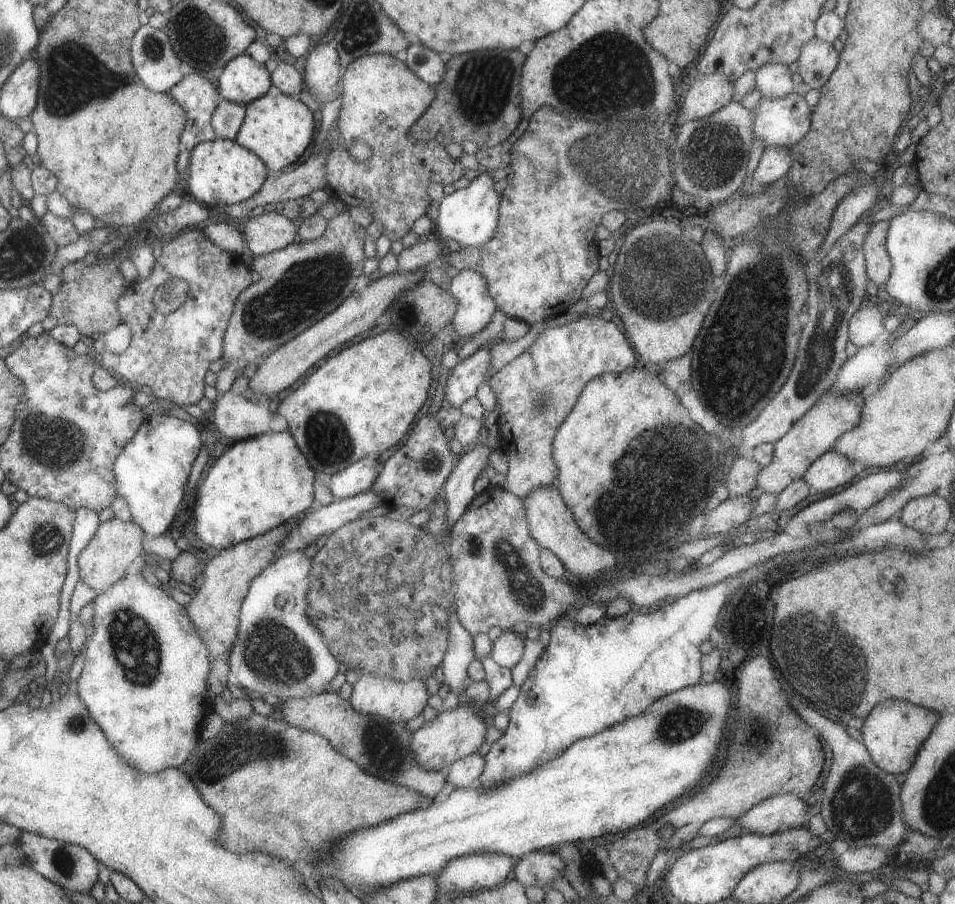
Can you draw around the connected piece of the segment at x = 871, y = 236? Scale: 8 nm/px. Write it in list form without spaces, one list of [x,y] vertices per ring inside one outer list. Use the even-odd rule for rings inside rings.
[[[889,219],[871,224],[862,248],[867,278],[879,286],[887,284],[891,270],[891,262],[886,250],[889,224]]]

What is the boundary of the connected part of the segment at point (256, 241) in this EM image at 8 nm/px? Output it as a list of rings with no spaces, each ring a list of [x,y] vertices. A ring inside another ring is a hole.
[[[263,212],[243,224],[242,236],[254,256],[263,256],[291,244],[296,237],[297,224],[279,212]]]

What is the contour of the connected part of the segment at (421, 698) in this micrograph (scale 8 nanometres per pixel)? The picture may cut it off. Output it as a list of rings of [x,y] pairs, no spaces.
[[[362,674],[358,676],[357,682],[352,684],[352,692],[348,699],[351,708],[359,714],[381,716],[389,722],[406,723],[422,712],[427,698],[427,688],[421,681],[395,682],[395,680],[375,676],[375,674]]]

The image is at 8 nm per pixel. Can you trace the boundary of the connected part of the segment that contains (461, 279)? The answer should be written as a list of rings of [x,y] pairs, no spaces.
[[[475,270],[451,272],[447,291],[457,302],[452,326],[453,333],[460,340],[468,339],[485,329],[495,310],[498,310],[489,296],[486,280]]]

